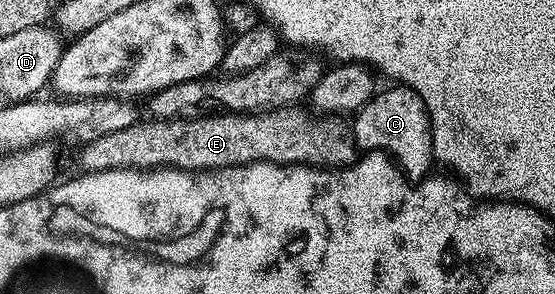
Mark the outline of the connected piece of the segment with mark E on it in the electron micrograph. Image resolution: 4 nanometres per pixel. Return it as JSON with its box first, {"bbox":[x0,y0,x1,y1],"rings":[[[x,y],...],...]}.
{"bbox":[77,107,360,173],"rings":[[[291,107],[289,109],[274,109],[270,113],[232,113],[229,111],[218,111],[213,115],[203,115],[201,117],[173,117],[170,121],[159,121],[157,119],[138,119],[134,124],[124,127],[124,131],[111,131],[109,135],[104,135],[100,139],[92,139],[92,143],[81,146],[77,150],[79,170],[82,173],[99,173],[100,171],[112,171],[113,169],[193,169],[195,171],[205,171],[207,169],[223,169],[233,165],[247,165],[253,161],[271,161],[277,165],[312,165],[319,169],[343,169],[354,164],[360,156],[360,150],[354,144],[354,135],[349,124],[344,123],[334,115],[311,115],[305,108]]]}

